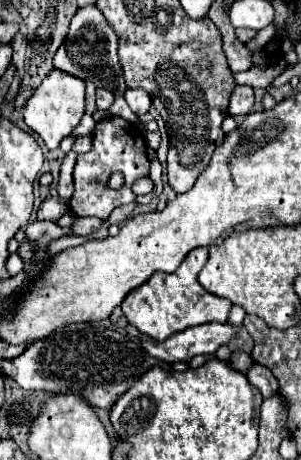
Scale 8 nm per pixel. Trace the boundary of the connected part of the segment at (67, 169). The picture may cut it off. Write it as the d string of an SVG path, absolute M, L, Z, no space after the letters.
M70 151L66 155L66 159L62 161L62 167L60 167L60 179L58 179L58 195L68 201L74 193L74 183L72 183L72 169L74 169L74 163L76 163L76 153Z

